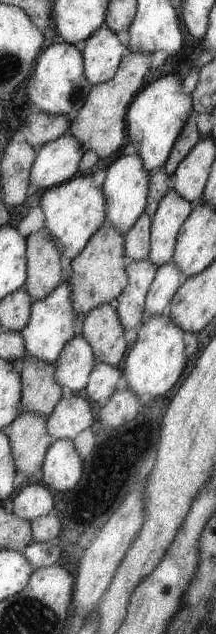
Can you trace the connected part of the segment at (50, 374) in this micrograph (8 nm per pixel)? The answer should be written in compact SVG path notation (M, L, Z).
M30 356L24 359L22 371L21 403L24 411L49 416L66 394L57 380L55 365Z

